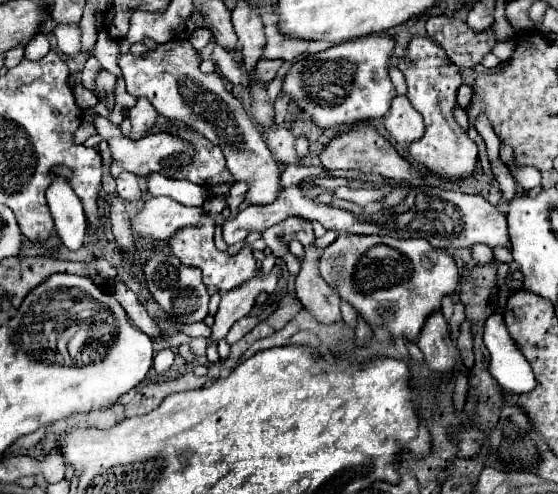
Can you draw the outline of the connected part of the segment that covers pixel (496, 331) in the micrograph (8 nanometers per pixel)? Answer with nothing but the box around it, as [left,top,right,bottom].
[486,314,534,394]

